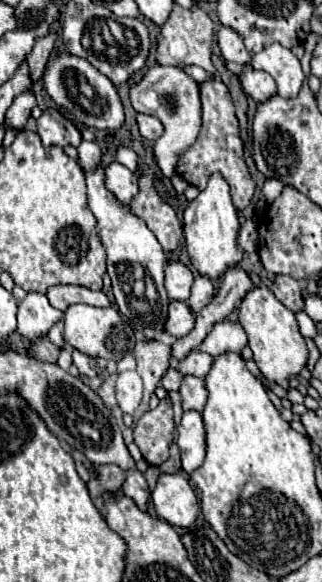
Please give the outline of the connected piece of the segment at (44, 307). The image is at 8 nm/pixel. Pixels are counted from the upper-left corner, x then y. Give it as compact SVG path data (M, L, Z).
M28 293L26 299L18 303L18 333L30 341L38 335L46 335L60 319L62 311L54 309L42 293Z

